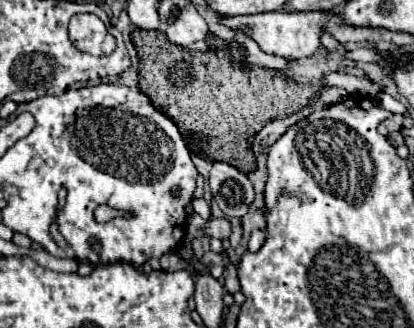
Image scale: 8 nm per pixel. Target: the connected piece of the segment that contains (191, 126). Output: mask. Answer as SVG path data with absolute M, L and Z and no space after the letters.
M135 29L131 35L139 55L141 55L141 67L139 67L139 87L143 93L151 99L151 103L159 111L163 111L167 117L174 121L185 141L191 141L191 137L203 137L203 153L211 161L227 161L243 171L251 173L257 169L257 161L249 145L253 143L255 135L263 129L265 123L271 119L283 119L291 113L297 113L299 109L307 107L311 103L311 95L315 93L315 87L311 83L297 83L293 79L285 79L285 73L273 71L264 67L252 66L244 61L230 61L230 53L226 50L192 51L183 49L167 39L163 31L145 31Z

